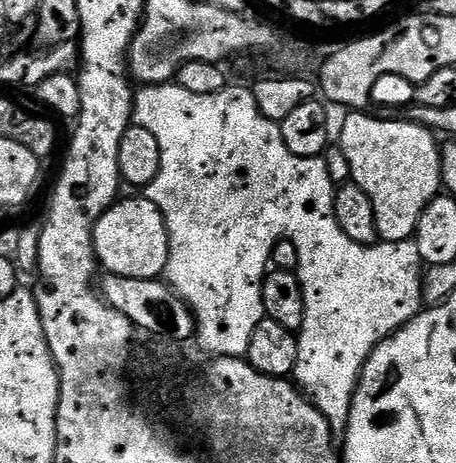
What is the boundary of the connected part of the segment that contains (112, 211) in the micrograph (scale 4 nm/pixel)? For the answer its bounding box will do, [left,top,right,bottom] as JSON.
[94,196,170,278]

